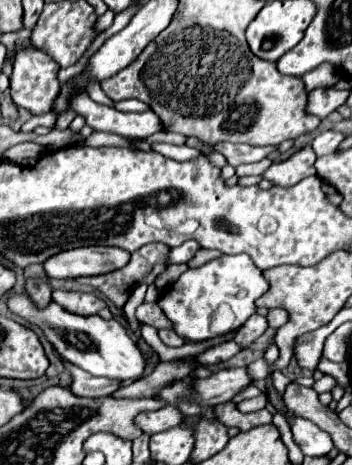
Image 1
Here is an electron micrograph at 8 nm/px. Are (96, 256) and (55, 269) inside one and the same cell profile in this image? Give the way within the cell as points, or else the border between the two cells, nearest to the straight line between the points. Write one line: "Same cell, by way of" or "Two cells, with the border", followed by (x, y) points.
Same cell, by way of (58, 266)

